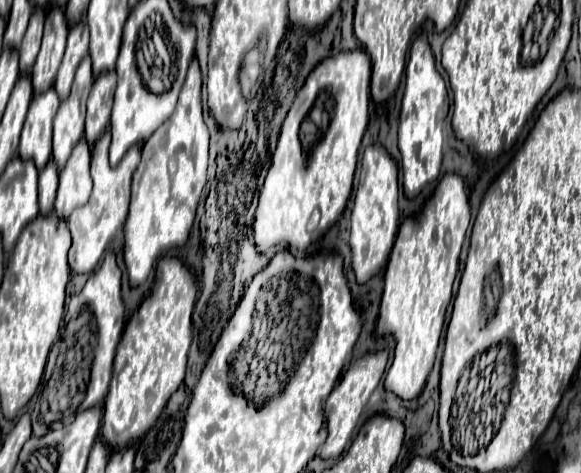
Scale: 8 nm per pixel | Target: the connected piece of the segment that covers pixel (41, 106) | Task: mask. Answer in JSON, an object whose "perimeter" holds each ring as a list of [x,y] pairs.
{"perimeter":[[[53,87],[45,91],[45,95],[35,95],[21,131],[18,156],[21,159],[33,159],[39,169],[45,167],[51,157],[51,121],[57,113],[57,107],[59,97]]]}

